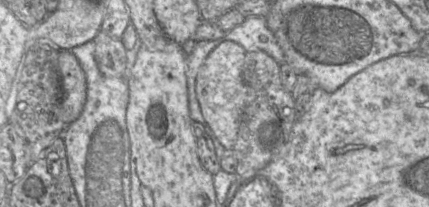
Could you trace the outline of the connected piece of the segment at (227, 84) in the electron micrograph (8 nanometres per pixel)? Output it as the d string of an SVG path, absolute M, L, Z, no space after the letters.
M222 41L213 49L200 67L196 78L196 96L203 118L219 143L232 149L246 105L246 86L243 80L245 49L234 41Z

